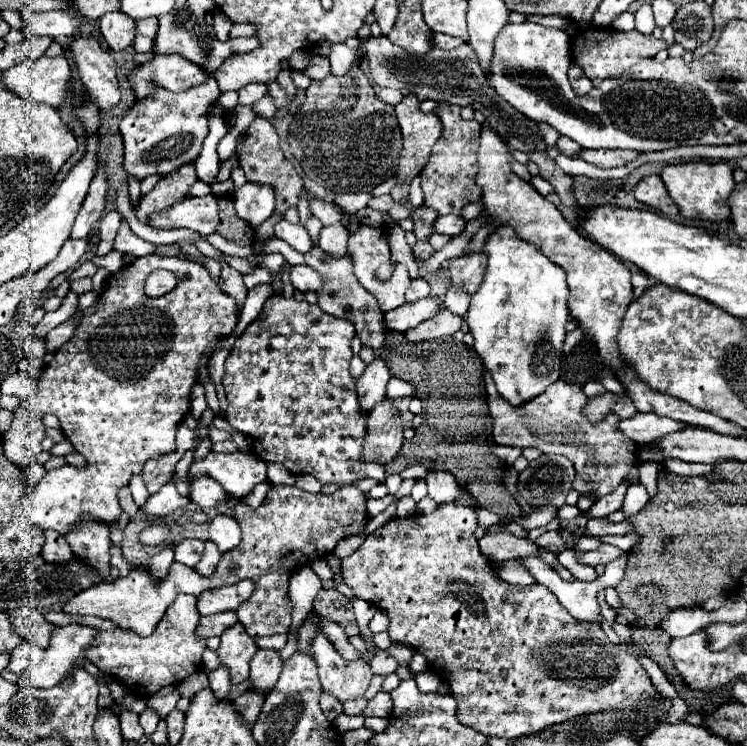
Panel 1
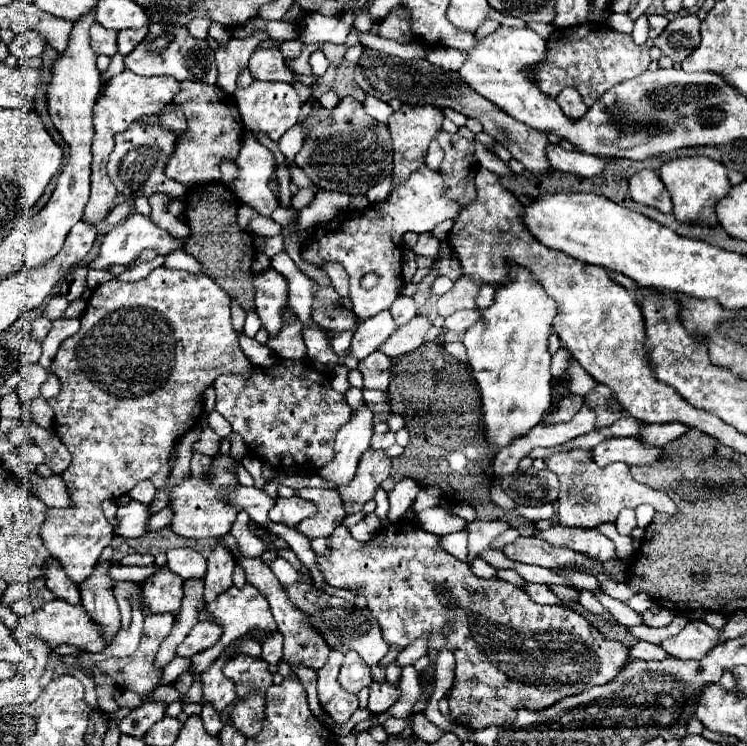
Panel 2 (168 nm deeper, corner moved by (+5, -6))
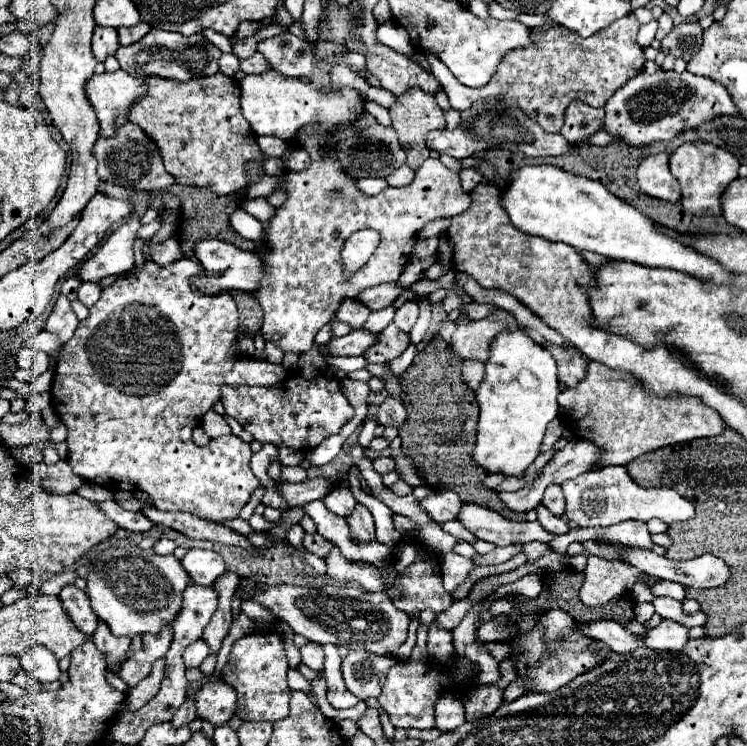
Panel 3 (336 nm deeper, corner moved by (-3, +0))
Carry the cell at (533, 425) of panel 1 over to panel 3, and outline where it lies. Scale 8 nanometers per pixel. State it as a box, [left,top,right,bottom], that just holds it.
[563,467,695,527]

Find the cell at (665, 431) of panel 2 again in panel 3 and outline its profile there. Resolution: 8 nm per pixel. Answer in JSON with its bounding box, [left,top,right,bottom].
[557,361,727,469]

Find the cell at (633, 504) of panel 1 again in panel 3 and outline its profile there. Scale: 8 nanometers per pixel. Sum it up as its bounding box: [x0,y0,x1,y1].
[549,521,653,555]

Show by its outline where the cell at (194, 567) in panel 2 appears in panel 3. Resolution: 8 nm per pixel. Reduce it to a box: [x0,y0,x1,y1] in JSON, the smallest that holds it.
[181,549,227,585]

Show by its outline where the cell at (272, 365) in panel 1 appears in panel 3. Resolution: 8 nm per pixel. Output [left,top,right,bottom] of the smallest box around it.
[221,373,353,451]

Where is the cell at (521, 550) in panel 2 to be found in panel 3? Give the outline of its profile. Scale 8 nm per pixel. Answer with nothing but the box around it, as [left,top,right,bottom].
[471,545,523,565]

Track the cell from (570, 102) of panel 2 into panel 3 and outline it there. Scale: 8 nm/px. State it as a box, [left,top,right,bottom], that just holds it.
[561,101,603,145]

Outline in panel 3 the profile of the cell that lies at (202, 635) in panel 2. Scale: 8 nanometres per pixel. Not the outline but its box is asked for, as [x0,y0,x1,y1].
[183,639,209,667]

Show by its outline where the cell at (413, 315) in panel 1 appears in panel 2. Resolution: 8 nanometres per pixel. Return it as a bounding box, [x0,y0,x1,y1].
[349,311,397,361]

